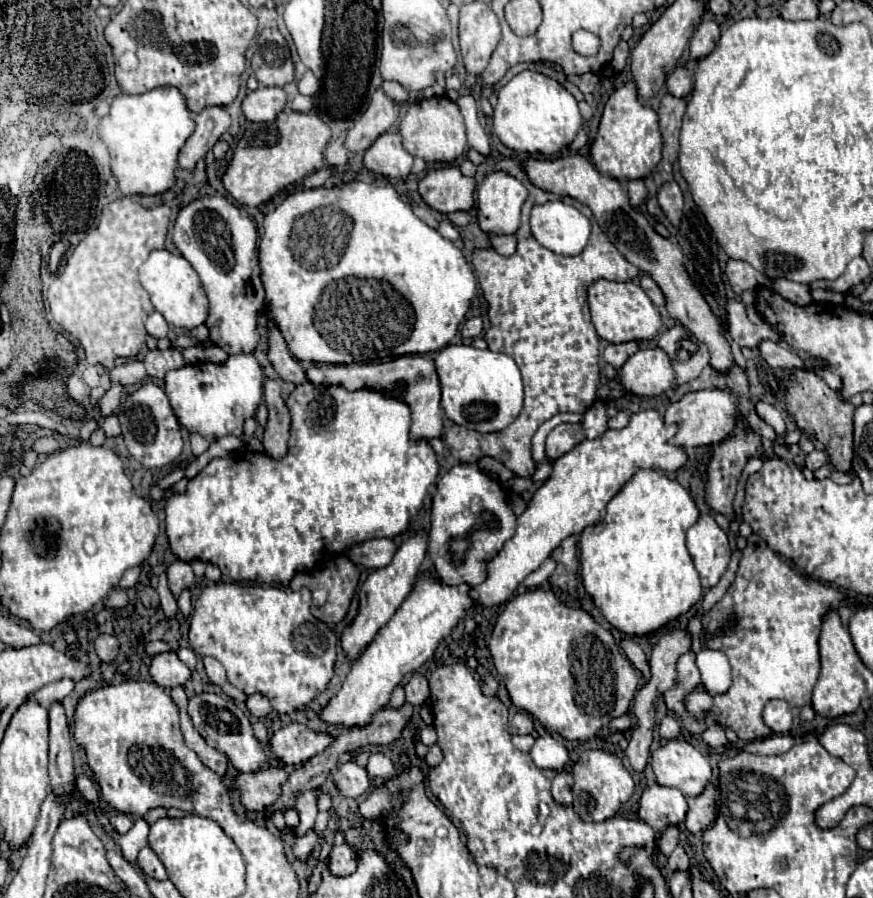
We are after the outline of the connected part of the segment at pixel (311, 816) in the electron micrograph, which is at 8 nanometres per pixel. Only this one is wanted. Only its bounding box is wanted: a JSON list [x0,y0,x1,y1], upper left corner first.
[294,791,318,835]

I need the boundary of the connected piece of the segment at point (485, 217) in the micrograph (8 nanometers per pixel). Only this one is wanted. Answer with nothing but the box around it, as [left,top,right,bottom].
[478,171,528,233]

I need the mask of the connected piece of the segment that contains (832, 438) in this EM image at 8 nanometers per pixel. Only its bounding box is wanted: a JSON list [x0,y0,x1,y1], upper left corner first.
[784,369,856,471]

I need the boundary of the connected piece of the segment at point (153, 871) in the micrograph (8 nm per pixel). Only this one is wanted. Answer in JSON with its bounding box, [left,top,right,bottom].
[138,845,168,879]

